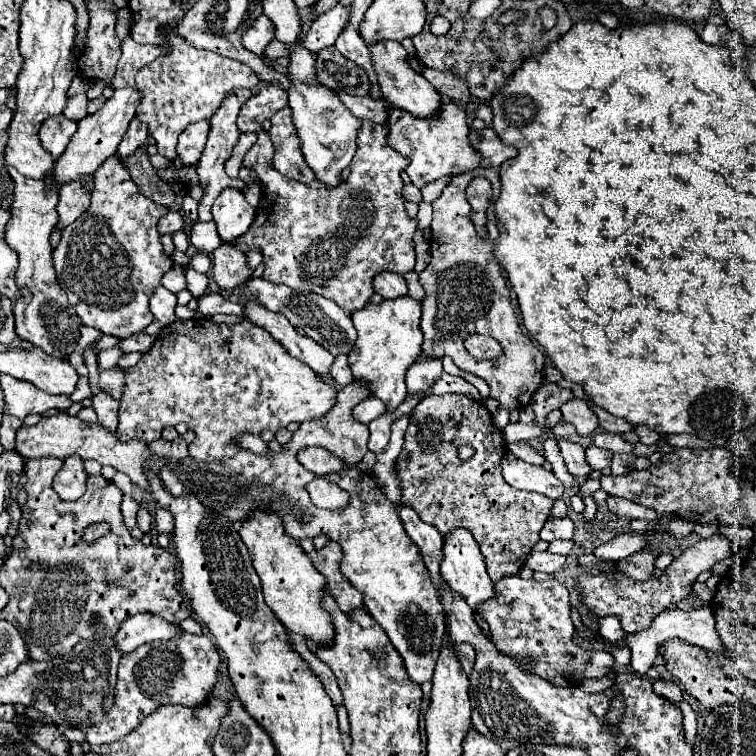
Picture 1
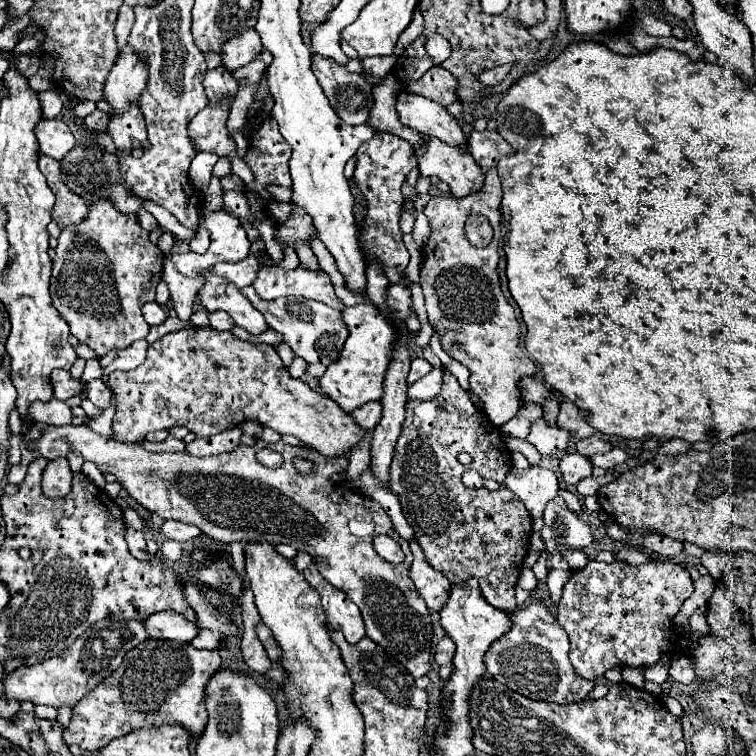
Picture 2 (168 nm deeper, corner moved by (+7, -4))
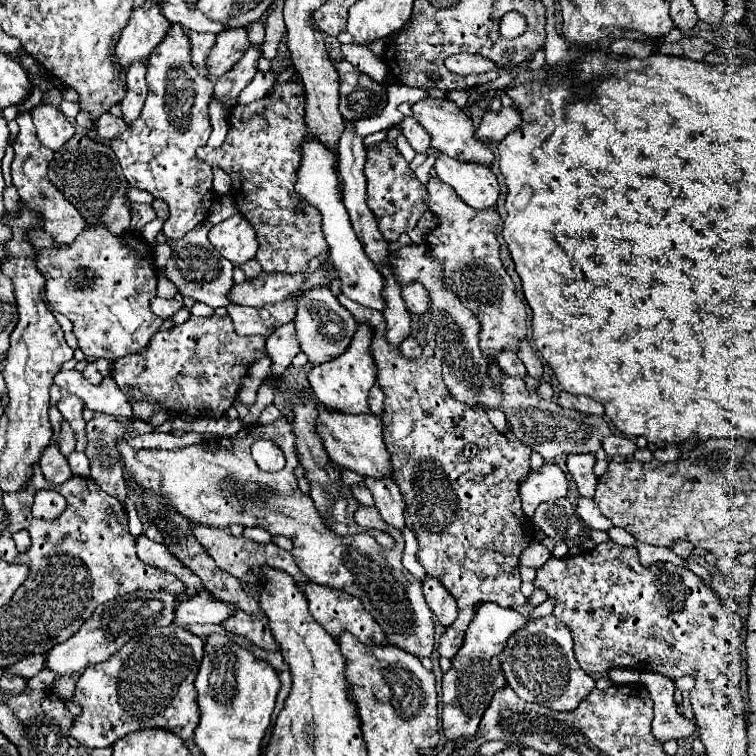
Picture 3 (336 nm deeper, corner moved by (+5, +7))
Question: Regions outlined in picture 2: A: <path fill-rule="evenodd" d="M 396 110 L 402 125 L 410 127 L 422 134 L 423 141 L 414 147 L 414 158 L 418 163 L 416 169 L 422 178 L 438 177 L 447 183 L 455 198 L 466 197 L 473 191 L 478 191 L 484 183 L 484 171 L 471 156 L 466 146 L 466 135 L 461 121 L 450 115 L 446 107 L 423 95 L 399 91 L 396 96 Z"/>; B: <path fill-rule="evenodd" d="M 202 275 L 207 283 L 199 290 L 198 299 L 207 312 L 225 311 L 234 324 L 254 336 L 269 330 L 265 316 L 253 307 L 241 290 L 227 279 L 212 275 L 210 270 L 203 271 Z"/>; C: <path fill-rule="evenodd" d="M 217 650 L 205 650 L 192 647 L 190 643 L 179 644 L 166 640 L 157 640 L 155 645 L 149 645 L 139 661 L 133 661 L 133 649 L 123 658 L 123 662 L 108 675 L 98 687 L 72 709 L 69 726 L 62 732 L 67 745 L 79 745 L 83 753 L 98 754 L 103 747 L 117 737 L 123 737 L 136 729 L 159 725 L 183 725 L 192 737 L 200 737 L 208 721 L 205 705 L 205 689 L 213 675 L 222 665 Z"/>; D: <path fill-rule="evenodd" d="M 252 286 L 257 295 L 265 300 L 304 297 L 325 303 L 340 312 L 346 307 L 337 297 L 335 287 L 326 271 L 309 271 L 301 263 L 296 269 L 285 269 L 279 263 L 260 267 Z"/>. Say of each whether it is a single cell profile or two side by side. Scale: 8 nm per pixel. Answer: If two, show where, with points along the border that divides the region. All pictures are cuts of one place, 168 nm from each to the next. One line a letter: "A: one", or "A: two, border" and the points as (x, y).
A: two, border (423, 136), (432, 135), (451, 145), (466, 146)
B: one
C: one
D: one

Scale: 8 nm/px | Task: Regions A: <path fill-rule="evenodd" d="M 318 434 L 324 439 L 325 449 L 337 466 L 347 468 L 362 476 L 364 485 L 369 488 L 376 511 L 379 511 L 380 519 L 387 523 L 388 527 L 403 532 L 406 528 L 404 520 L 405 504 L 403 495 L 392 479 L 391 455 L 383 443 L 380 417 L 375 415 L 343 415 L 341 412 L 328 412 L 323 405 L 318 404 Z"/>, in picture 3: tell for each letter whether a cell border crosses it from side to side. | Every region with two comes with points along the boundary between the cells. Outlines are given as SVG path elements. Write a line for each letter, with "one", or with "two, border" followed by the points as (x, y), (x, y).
A: two, border (391, 477), (377, 478), (364, 478)

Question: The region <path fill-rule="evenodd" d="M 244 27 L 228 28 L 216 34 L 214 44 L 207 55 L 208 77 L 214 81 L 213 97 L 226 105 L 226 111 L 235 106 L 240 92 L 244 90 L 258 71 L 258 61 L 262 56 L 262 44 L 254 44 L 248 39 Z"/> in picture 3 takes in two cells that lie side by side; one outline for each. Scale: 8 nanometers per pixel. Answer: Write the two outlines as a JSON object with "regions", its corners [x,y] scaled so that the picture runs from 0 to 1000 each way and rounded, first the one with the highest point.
{"regions":[[[[323,36],[302,37],[286,45],[283,58],[274,73],[272,86],[275,102],[290,104],[295,98],[304,95],[306,90],[316,82],[323,67],[329,63],[332,53],[328,52]]],[[[331,57],[323,67],[316,82],[306,90],[304,95],[295,98],[290,104],[283,104],[282,128],[299,139],[299,147],[311,140],[317,122],[323,119],[341,94],[341,81],[347,74],[347,58]]]]}

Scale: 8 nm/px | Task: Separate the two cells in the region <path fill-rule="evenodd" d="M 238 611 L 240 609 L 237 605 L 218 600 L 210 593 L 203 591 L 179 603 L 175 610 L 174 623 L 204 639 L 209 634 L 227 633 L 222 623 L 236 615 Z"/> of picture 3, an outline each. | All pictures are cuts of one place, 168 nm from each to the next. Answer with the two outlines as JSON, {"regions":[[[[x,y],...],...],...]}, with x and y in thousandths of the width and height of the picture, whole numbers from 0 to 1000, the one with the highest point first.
{"regions":[[[[269,782],[237,798],[231,807],[230,824],[239,829],[250,825],[294,827],[296,820],[312,813],[315,808],[317,806],[313,800],[288,794]]],[[[250,825],[245,827],[241,831],[253,836],[254,839],[259,839],[263,844],[271,844],[276,841],[276,839],[288,837],[298,839],[300,833],[294,829],[294,827],[266,827],[266,825]]]]}

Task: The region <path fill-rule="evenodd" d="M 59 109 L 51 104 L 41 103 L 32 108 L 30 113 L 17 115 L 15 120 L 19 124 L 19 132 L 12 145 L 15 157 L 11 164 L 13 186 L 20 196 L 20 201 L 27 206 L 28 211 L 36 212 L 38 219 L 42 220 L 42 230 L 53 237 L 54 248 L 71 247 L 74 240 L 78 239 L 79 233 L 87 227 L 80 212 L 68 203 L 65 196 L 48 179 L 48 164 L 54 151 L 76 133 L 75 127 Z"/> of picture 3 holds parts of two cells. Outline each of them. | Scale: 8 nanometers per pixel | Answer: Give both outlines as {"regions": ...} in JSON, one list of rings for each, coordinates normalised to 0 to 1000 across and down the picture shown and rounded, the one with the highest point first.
{"regions":[[[[54,136],[40,146],[49,184],[67,200],[75,200],[101,176],[99,168],[78,144],[67,138]]],[[[25,149],[20,159],[25,164],[25,175],[16,192],[20,202],[15,217],[17,246],[26,259],[26,266],[36,272],[37,279],[48,280],[50,290],[56,291],[56,304],[70,313],[70,327],[94,327],[98,317],[103,316],[104,308],[112,304],[115,296],[111,295],[106,280],[101,279],[95,270],[86,263],[86,259],[65,239],[63,217],[69,212],[71,200],[57,193],[49,184],[41,149]]]]}

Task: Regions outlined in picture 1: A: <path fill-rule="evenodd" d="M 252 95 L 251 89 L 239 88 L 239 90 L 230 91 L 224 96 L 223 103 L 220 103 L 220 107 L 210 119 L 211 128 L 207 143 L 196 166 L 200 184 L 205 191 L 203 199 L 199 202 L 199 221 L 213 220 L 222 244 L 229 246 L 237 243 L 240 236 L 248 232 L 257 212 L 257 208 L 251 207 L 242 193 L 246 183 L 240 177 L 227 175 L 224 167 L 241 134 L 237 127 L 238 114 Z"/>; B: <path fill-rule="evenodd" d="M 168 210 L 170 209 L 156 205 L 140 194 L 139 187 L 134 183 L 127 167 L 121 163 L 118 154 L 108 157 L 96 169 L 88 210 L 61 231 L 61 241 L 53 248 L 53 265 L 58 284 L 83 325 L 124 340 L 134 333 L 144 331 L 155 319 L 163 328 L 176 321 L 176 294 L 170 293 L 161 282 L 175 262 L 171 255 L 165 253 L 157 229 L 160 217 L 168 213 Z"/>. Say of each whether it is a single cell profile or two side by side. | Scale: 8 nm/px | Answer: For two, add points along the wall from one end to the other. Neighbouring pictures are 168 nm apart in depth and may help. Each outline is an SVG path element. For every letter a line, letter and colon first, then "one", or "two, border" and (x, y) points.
A: two, border (241, 190), (234, 187), (225, 188), (211, 203), (210, 212), (212, 219)
B: two, border (161, 286), (153, 292), (148, 301), (149, 310), (155, 318)

